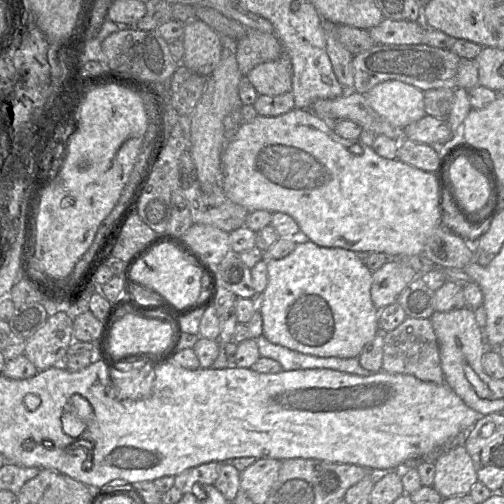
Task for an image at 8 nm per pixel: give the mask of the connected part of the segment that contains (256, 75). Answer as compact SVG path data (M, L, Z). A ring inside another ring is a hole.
M283 54L277 60L264 62L255 66L244 78L254 86L259 95L277 96L292 89L292 69L286 54Z

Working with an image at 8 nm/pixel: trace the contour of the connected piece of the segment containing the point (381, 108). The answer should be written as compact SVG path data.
M402 81L379 83L365 96L369 105L383 119L401 129L426 115L424 92Z

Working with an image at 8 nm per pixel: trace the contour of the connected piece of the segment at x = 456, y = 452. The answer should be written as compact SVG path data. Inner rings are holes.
M462 444L442 454L434 464L435 477L432 486L443 499L469 494L478 481L473 460Z

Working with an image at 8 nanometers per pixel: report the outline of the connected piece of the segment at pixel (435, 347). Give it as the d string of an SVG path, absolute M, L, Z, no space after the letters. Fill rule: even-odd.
M406 317L397 328L382 334L384 339L382 371L412 375L425 382L445 383L439 344L430 319Z

